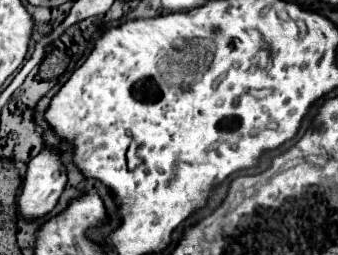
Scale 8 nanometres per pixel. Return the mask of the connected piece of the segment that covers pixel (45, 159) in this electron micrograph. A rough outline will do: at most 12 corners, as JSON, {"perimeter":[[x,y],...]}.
{"perimeter":[[44,149],[30,163],[18,213],[50,213],[66,185],[60,155]]}

